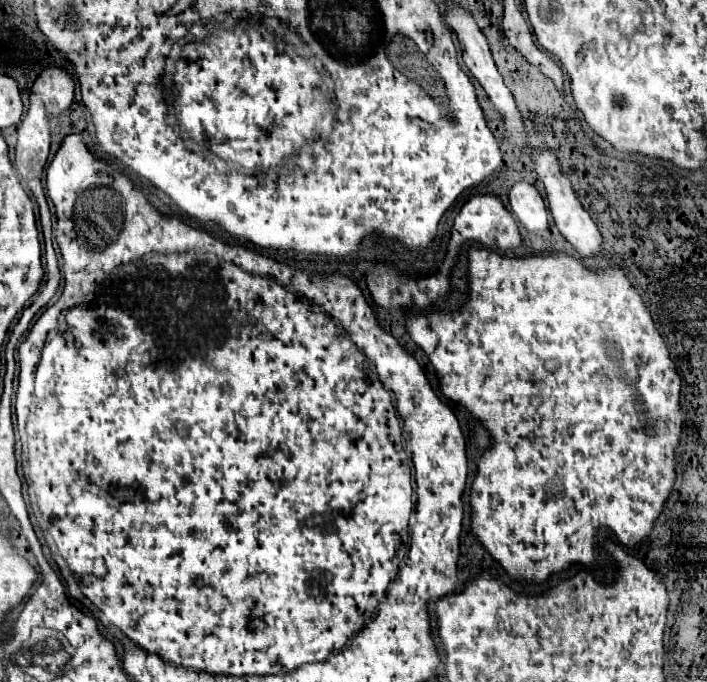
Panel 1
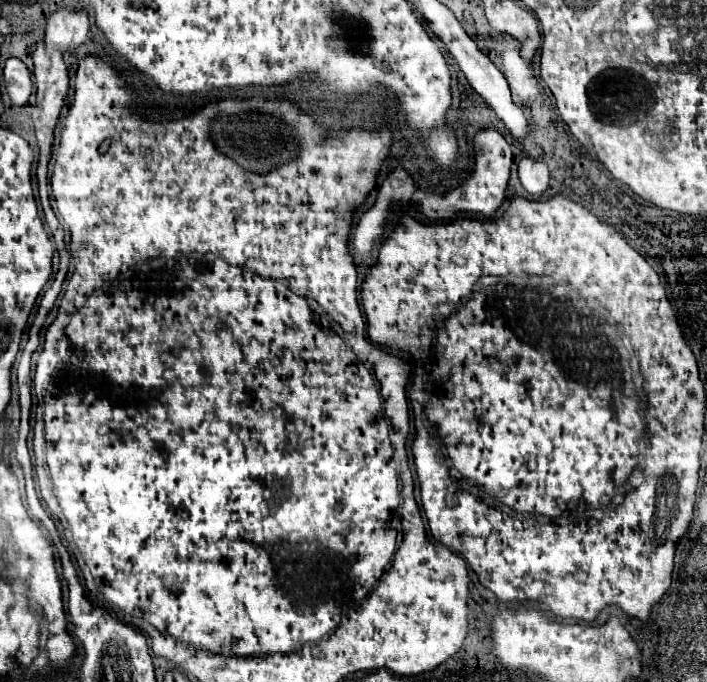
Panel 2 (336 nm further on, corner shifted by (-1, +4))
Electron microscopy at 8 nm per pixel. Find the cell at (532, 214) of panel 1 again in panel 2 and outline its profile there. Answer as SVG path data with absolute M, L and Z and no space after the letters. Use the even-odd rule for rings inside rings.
M523 157L519 161L519 179L525 191L529 191L533 197L539 197L549 187L547 165L533 161L531 157Z

